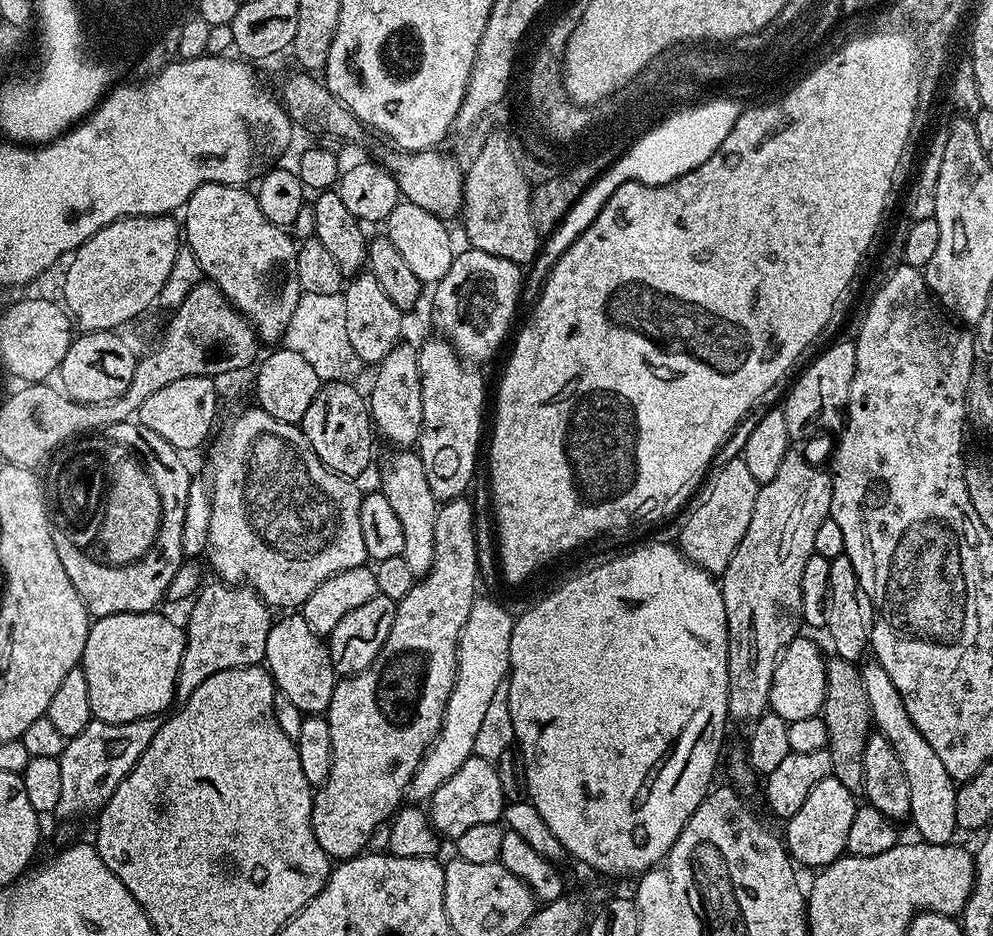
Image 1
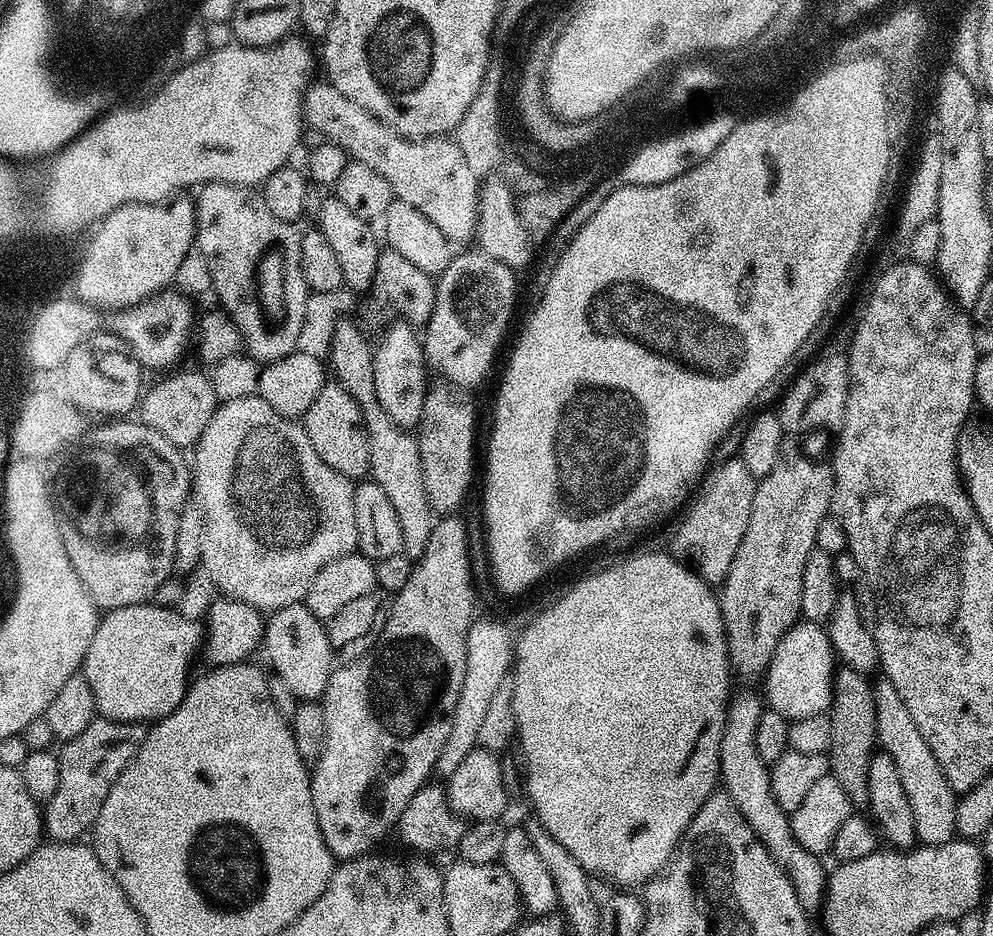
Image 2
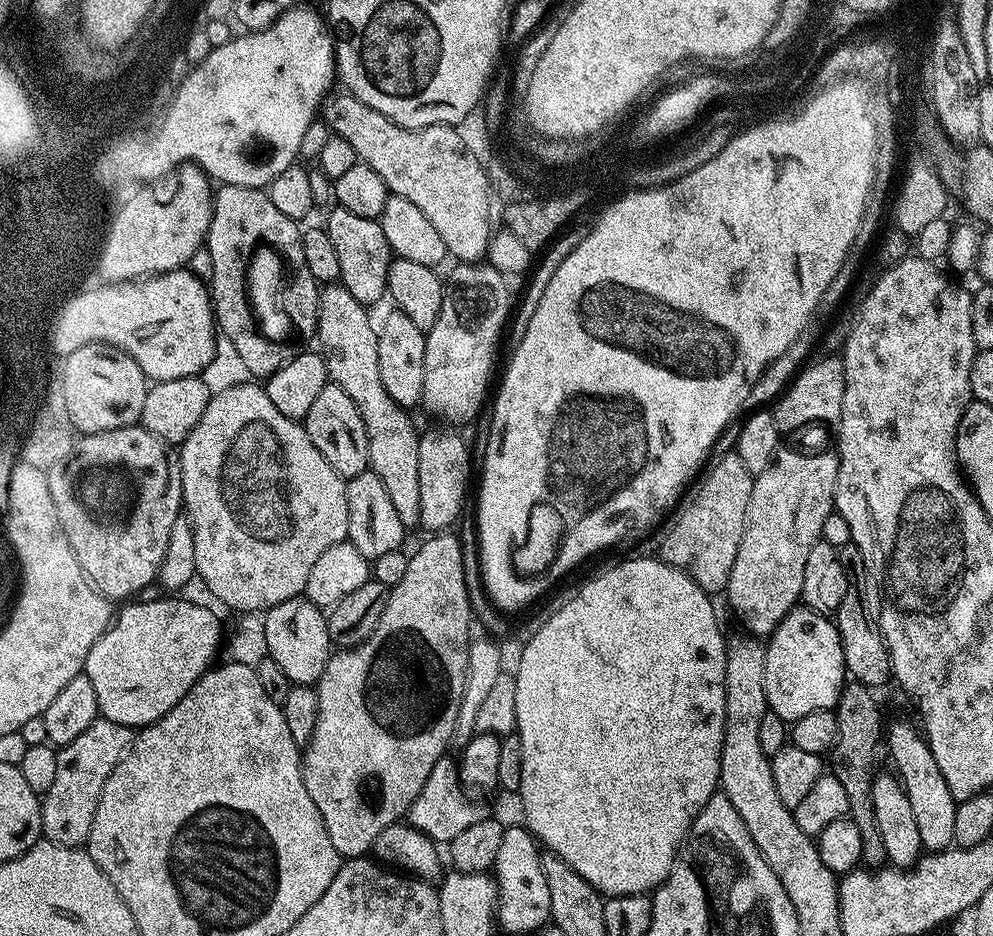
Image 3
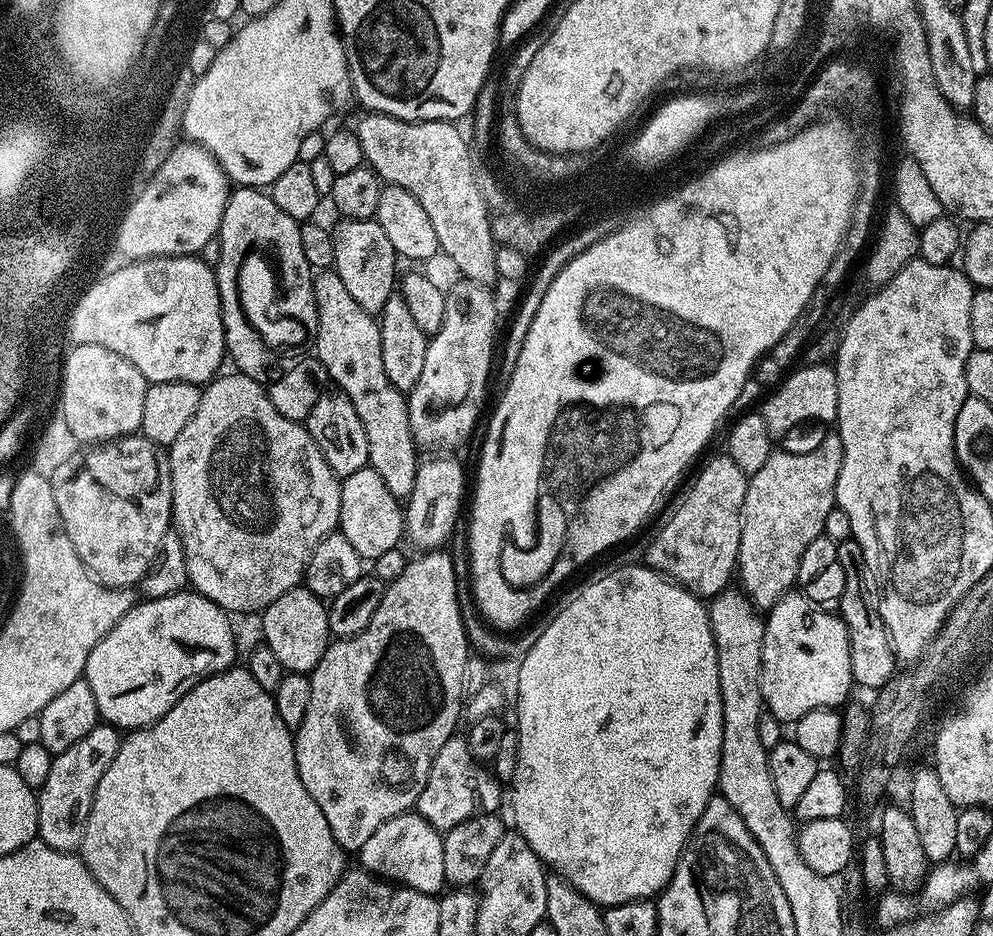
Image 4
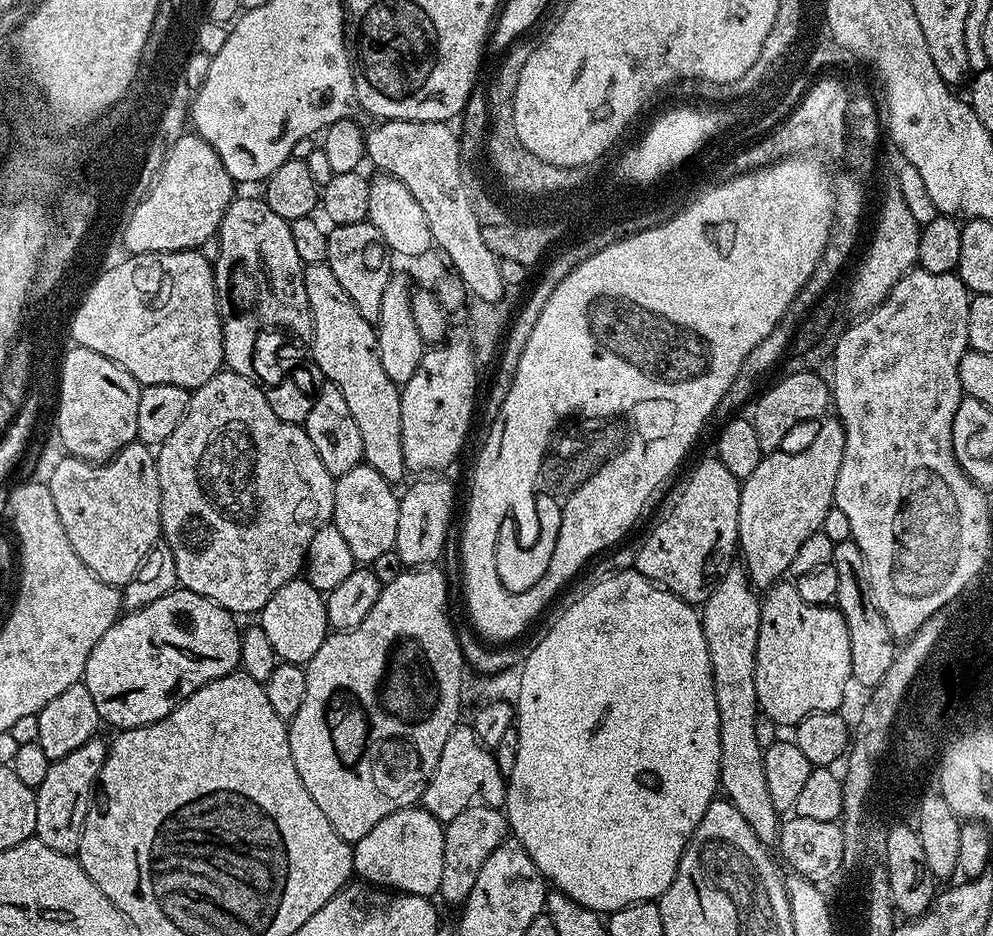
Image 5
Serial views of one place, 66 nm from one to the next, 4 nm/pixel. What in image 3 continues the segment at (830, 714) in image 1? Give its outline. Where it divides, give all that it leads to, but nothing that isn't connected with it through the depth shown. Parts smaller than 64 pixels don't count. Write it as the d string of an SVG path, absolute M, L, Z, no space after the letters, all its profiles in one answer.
M849 681L840 693L839 702L834 709L838 732L835 745L828 756L830 774L837 778L846 793L849 819L851 819L862 838L870 838L872 834L880 834L877 819L874 815L873 778L874 756L878 740L882 738L884 722L880 720L880 710L873 698L871 689L865 684Z

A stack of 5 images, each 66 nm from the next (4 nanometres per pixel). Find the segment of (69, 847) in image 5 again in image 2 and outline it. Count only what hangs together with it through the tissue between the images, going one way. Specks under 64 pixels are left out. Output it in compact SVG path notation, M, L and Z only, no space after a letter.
M97 718L78 734L78 738L67 741L64 749L59 749L60 769L58 770L58 790L54 790L54 798L50 798L42 812L42 828L47 839L52 842L76 842L80 836L89 831L95 824L98 814L102 810L102 802L106 802L106 794L110 794L110 786L122 774L122 770L134 758L134 754L144 741L145 725L140 722L117 722Z

